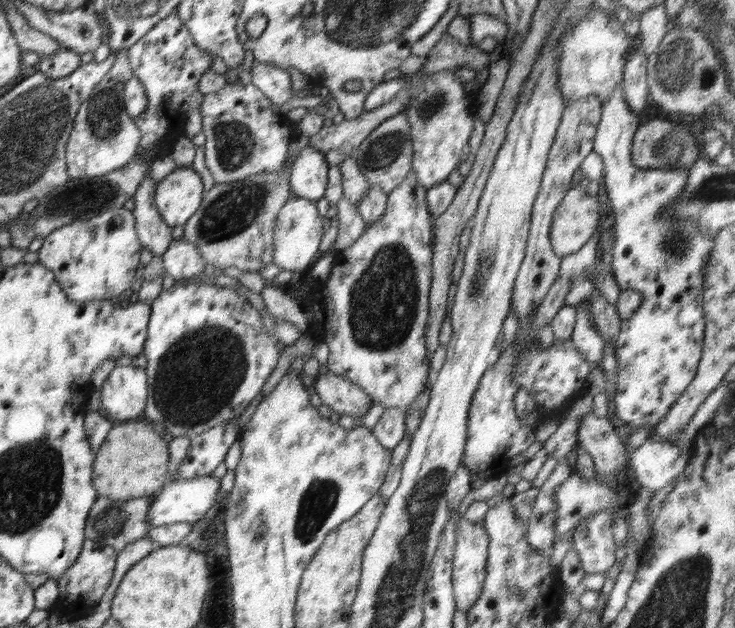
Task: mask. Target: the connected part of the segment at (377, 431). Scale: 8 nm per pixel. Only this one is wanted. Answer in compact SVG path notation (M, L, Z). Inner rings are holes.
M386 407L380 420L371 433L388 450L394 450L405 435L405 410L402 408Z

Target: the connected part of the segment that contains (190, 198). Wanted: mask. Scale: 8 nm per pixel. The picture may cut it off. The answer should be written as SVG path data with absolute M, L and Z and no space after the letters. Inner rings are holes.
M192 166L177 167L155 186L155 205L162 220L173 229L184 225L201 205L202 179Z

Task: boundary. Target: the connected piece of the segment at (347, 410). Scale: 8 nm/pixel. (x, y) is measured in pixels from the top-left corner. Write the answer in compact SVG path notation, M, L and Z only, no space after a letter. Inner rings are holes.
M332 373L319 375L311 389L320 397L321 404L330 406L340 415L364 417L372 405L372 397L349 380Z

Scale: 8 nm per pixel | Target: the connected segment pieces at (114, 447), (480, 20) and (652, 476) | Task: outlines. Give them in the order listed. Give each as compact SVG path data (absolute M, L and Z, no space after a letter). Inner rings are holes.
M126 421L113 426L95 454L92 481L97 495L107 497L113 501L120 499L124 502L134 497L146 498L156 494L166 485L168 480L168 471L170 470L170 450L168 446L168 438L163 437L155 425L148 422Z
M472 15L472 43L482 52L492 52L508 34L508 25L498 17L490 15Z
M648 437L628 461L640 488L657 491L683 474L692 455L692 450L682 453L672 441L655 442Z

